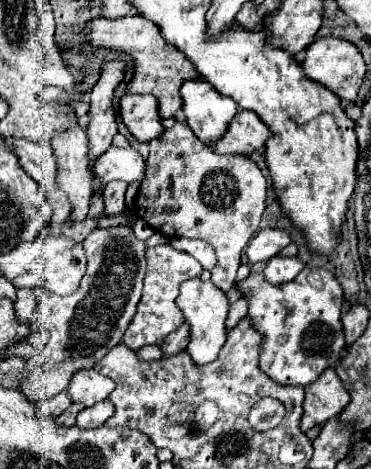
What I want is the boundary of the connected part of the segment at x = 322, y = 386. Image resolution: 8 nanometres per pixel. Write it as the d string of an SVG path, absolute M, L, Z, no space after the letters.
M334 368L324 370L316 382L306 386L300 430L306 432L312 426L320 426L330 418L334 418L348 404L348 398L350 396L344 390Z

